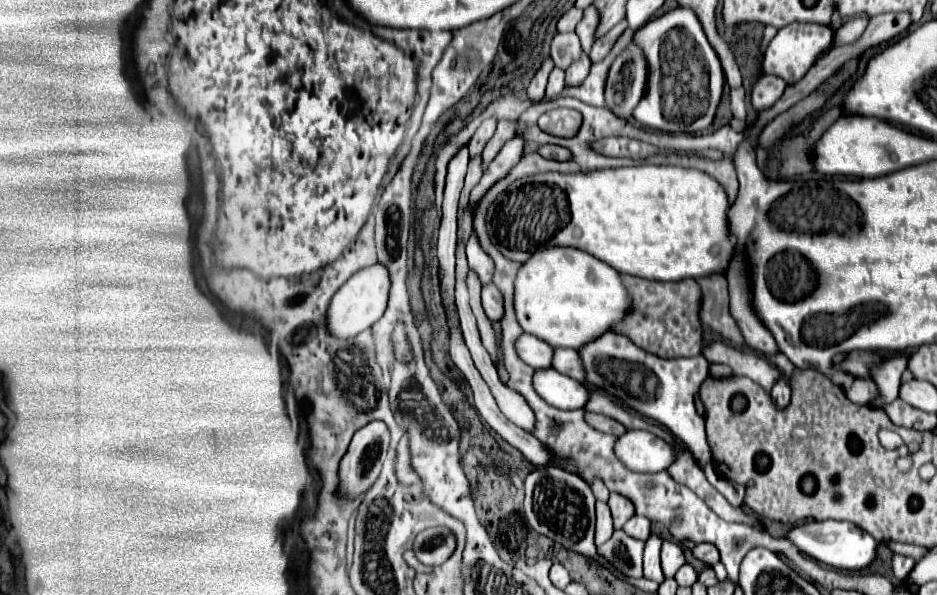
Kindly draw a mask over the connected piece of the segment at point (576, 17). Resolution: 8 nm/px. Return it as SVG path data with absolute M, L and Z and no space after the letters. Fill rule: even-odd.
M579 8L567 10L567 12L559 18L559 22L557 22L557 32L571 32L571 30L575 30L575 26L579 24L579 20L583 18L581 14L583 14L583 10L579 10Z

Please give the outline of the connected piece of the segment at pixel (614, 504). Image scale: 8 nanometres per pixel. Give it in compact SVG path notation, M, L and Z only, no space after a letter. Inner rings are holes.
M611 494L609 498L609 508L611 508L611 514L613 514L613 528L615 530L621 530L623 524L635 514L631 502L619 494Z

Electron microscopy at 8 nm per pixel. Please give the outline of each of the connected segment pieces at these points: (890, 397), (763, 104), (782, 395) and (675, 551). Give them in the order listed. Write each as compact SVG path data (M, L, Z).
M897 356L891 360L881 362L877 368L873 368L873 376L875 376L875 384L881 390L881 400L875 400L871 406L881 408L887 402L893 402L899 396L899 384L901 384L901 374L905 370L907 358Z
M761 76L755 86L753 86L753 92L751 92L751 104L755 108L755 112L763 112L763 110L769 110L781 96L783 96L783 90L785 90L785 82L777 76Z
M777 382L771 390L771 400L779 410L785 410L791 404L791 388L785 382Z
M669 540L663 542L663 548L661 548L661 564L663 564L665 578L673 578L675 572L685 564L683 550L681 550L681 546L677 542L669 542Z

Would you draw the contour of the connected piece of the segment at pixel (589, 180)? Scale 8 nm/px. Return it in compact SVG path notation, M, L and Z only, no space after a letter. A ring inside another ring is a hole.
M641 164L641 166L629 166L629 168L603 168L603 170L591 170L591 172L577 172L577 174L561 174L561 172L541 172L533 174L521 180L515 180L491 206L487 212L487 224L489 224L489 238L499 248L499 252L513 260L513 262L527 262L537 250L545 246L569 246L579 248L591 256L595 256L601 262L607 262L611 268L615 268L621 274L631 274L647 280L679 280L679 278L699 278L713 272L723 272L723 266L727 264L729 252L731 252L731 234L727 226L727 206L729 200L723 192L723 188L711 180L709 174L701 174L699 170L691 168L679 168L679 166L653 166L653 164Z

